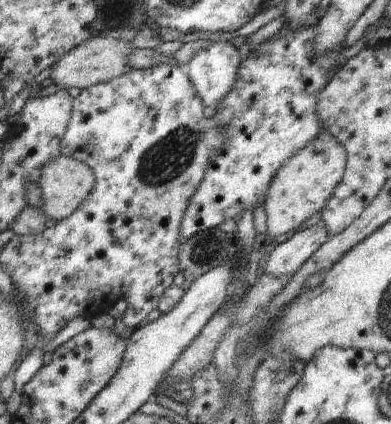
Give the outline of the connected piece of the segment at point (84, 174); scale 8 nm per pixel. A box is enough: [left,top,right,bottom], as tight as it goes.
[40,155,96,221]

